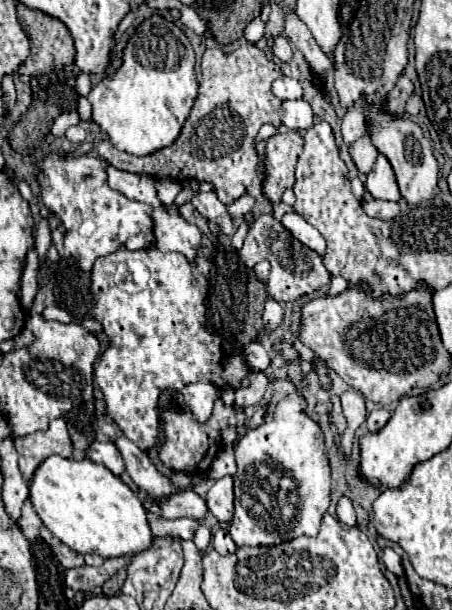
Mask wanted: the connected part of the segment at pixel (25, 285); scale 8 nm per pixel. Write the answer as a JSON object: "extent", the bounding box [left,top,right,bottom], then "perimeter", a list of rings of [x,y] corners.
{"extent":[20,249,39,311],"perimeter":[[[31,249],[27,253],[27,261],[25,261],[25,271],[21,277],[20,293],[21,305],[29,311],[38,291],[38,272],[39,272],[39,255],[35,249]]]}

